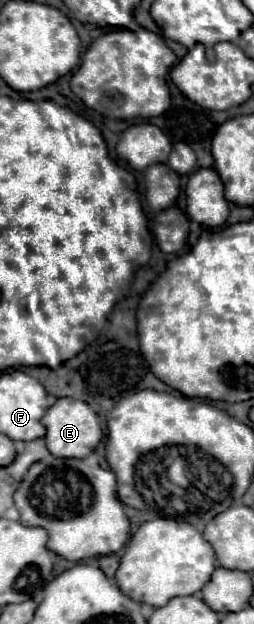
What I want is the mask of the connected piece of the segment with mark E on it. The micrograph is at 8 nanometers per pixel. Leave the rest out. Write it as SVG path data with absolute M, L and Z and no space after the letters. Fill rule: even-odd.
M59 398L41 418L41 422L47 426L47 450L57 458L85 458L95 450L103 436L99 416L89 408L89 404L73 398Z

